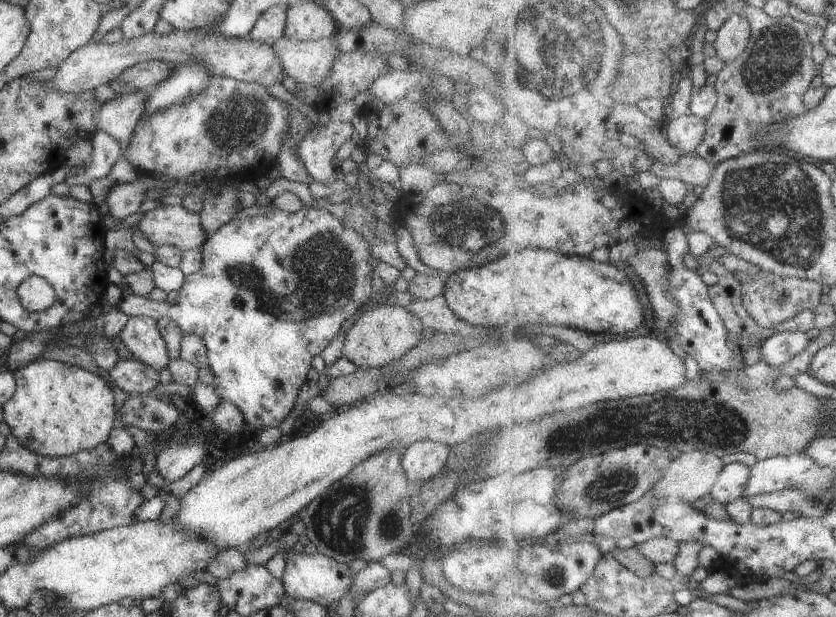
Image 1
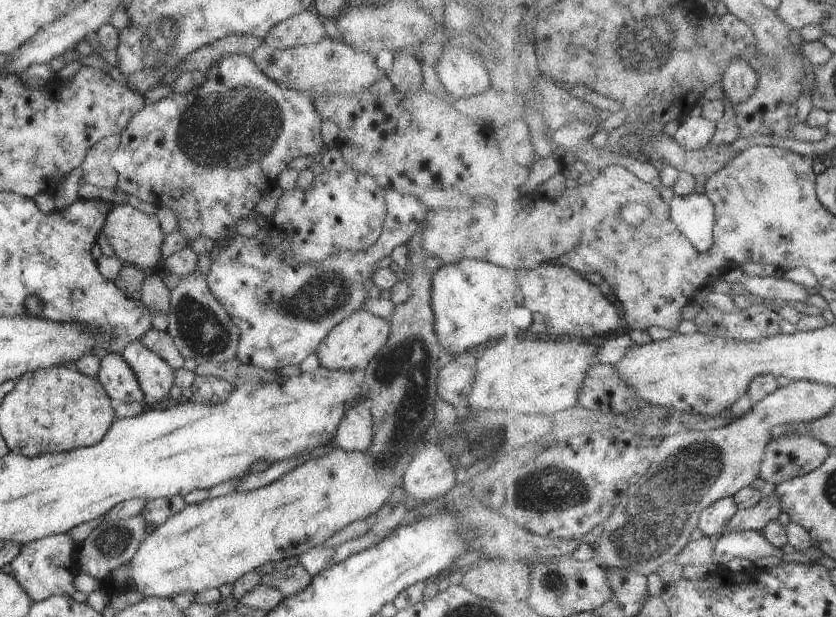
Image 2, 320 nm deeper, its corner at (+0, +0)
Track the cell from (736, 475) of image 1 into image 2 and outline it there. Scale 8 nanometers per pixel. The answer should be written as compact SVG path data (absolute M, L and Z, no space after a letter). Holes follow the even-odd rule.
M733 497L721 499L700 514L698 528L704 532L704 536L720 536L738 510Z

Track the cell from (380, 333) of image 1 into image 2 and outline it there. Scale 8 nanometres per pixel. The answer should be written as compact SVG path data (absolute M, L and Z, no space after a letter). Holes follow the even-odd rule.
M355 309L348 317L343 318L329 330L319 341L314 350L318 363L324 369L334 371L359 371L363 370L370 358L375 356L382 347L389 332L388 321L363 309Z

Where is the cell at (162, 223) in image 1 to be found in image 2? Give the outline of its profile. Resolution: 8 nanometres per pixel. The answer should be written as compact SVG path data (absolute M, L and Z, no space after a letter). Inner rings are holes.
M113 205L106 214L100 232L123 264L148 272L155 267L157 262L159 263L160 244L163 236L155 214L140 213L129 205Z

